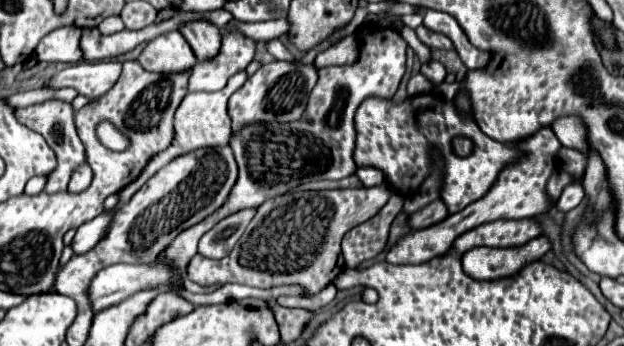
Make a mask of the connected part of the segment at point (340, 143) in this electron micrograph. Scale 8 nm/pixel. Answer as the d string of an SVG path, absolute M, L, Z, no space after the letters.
M361 26L361 30L357 32L359 36L359 60L351 66L327 66L319 70L319 82L313 88L311 96L309 96L309 104L307 110L303 114L301 120L297 122L287 122L287 124L279 124L279 122L257 122L257 124L249 124L245 126L239 134L233 136L231 140L231 148L235 152L235 160L239 164L239 178L227 198L227 202L213 212L211 216L207 216L203 222L199 222L197 226L191 226L189 230L183 230L179 234L179 238L175 238L167 250L161 254L163 258L171 260L175 266L179 266L179 270L183 272L185 266L189 264L189 260L197 254L197 242L199 238L211 228L215 226L221 218L241 210L241 208L249 208L249 206L261 206L265 200L275 198L279 194L285 194L289 188L303 184L303 182L311 182L311 180L341 180L345 176L351 176L355 172L355 160L353 160L353 150L355 150L355 110L361 106L361 102L365 98L383 98L389 100L393 98L393 94L399 88L399 82L403 78L405 72L405 50L407 50L407 42L401 38L401 34L393 28L385 28L385 30L367 30L371 26Z

